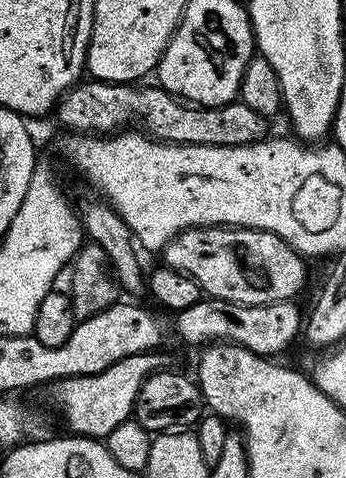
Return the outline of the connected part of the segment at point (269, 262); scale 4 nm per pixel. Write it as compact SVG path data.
M186 229L167 243L164 256L166 266L187 273L202 288L203 294L215 301L267 305L297 298L297 293L306 285L307 262L302 254L275 233L263 229Z

